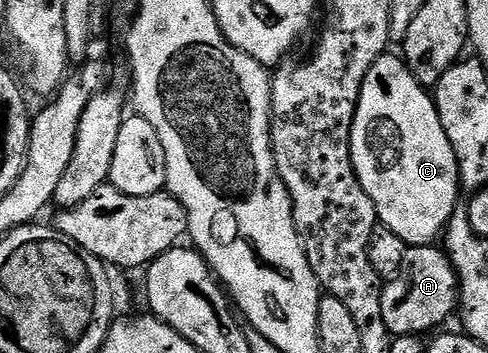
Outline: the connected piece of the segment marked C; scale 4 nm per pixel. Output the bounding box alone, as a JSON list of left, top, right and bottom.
[352,51,462,246]

